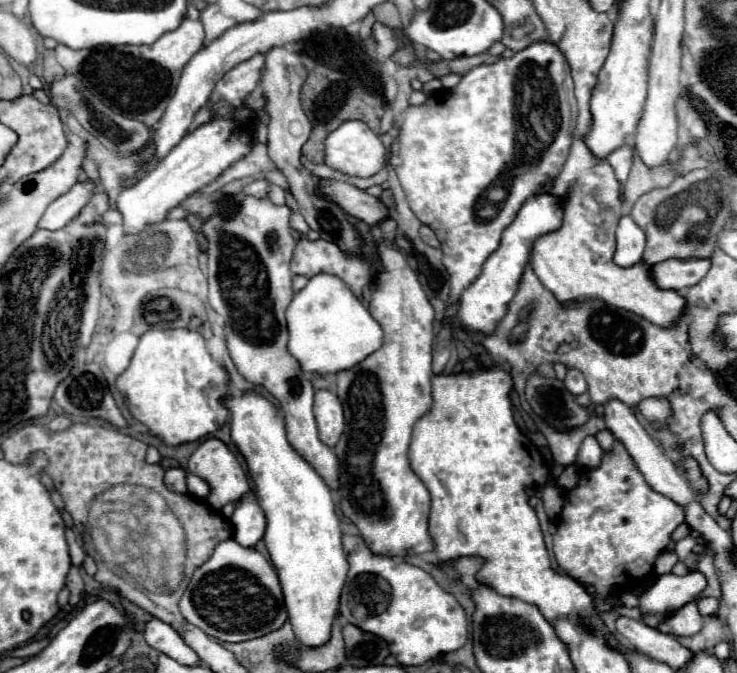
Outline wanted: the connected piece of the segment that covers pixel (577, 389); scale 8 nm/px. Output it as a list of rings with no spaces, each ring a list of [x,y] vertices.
[[[567,370],[567,378],[565,378],[565,386],[571,394],[583,394],[587,390],[587,382],[581,376],[581,372],[577,370]]]

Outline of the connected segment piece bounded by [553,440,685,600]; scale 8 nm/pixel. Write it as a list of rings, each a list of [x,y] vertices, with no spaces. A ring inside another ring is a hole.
[[[615,440],[613,448],[603,452],[603,460],[593,470],[581,470],[579,482],[573,490],[565,494],[565,506],[559,516],[557,532],[553,534],[553,554],[559,566],[579,582],[585,582],[595,588],[597,598],[605,600],[611,596],[615,586],[631,586],[635,580],[633,570],[651,570],[647,566],[637,568],[637,564],[655,564],[657,556],[671,542],[673,530],[685,522],[685,508],[659,492],[653,492],[645,478],[641,476],[637,464],[629,456],[625,444]]]

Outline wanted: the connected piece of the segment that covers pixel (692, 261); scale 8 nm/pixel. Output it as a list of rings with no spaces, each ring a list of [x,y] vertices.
[[[669,258],[661,264],[653,266],[653,278],[659,288],[671,288],[671,290],[683,290],[693,284],[697,284],[711,268],[709,258],[687,258],[677,260]]]

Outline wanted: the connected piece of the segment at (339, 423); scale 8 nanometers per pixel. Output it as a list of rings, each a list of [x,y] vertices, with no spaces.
[[[317,390],[313,410],[319,428],[319,438],[327,446],[335,446],[345,428],[345,418],[343,418],[343,408],[339,398],[329,390]]]

